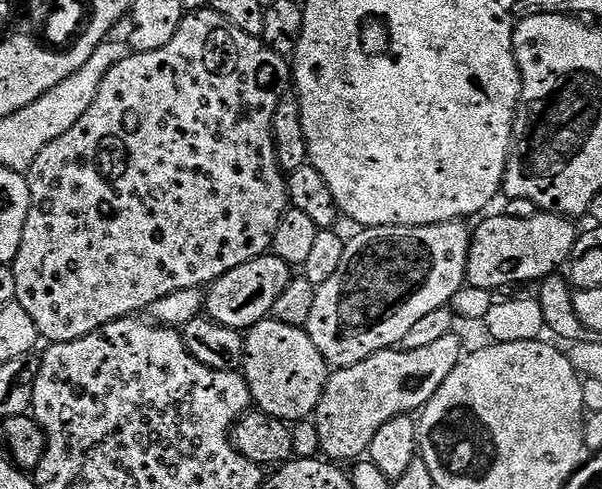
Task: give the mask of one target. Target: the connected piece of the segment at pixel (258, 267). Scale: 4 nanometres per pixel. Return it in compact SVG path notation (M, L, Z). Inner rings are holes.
M266 253L241 267L227 272L212 282L205 295L205 311L208 318L227 328L245 331L261 320L266 320L274 303L292 282L292 266L274 253Z

